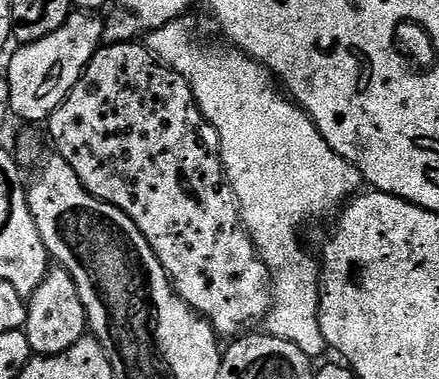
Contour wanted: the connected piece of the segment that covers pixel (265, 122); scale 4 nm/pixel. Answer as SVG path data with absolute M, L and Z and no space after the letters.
M187 17L176 18L162 28L149 31L146 45L165 66L188 81L196 93L196 103L202 116L214 128L214 132L218 132L224 175L232 185L236 203L240 206L240 219L244 221L252 243L266 264L270 286L274 291L274 301L262 318L263 329L273 338L281 338L297 346L309 360L317 360L326 354L326 343L320 331L322 270L317 259L315 262L300 247L300 226L319 214L328 214L332 209L335 211L343 207L361 189L360 169L349 158L338 156L338 152L326 144L311 116L297 106L287 93L282 92L277 79L262 63L255 62L252 55L227 45L207 46L199 42L195 28L188 21Z

